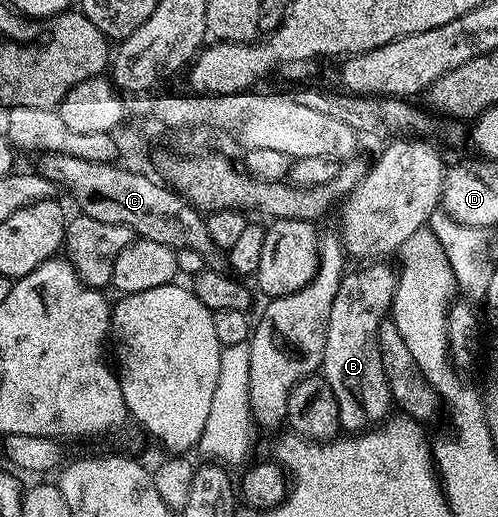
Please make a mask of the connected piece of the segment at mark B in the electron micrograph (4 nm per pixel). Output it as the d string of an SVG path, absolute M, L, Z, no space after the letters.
M366 267L363 271L352 272L351 275L350 272L343 274L340 289L336 289L336 297L332 301L332 309L326 326L326 344L320 375L336 397L343 432L361 433L367 430L371 424L381 420L387 414L387 412L385 413L386 407L391 404L392 396L382 368L382 358L378 352L377 341L382 320L387 318L388 312L393 308L394 291L397 288L398 276L395 268L393 270L390 267Z

